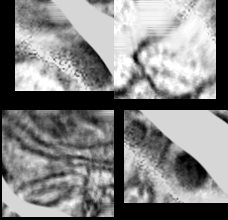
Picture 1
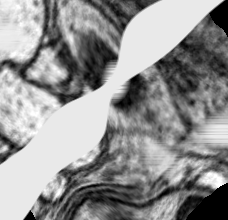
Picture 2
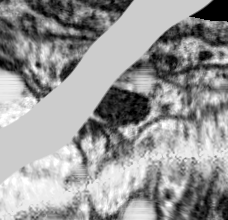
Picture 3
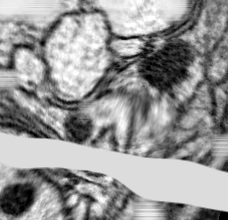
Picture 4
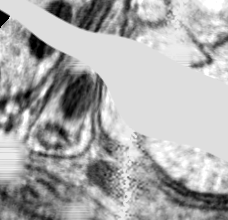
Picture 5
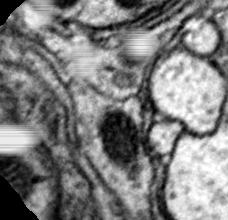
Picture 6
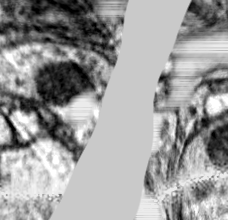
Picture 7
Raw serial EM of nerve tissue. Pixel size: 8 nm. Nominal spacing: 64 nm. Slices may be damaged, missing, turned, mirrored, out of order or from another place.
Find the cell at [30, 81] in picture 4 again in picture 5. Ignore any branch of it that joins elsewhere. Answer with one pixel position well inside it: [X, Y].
[147, 5]

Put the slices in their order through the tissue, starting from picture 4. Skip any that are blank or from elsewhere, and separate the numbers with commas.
4, 5, 1, 6, 3, 2, 7

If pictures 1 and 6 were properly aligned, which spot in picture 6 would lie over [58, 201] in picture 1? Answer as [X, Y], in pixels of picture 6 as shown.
[108, 65]

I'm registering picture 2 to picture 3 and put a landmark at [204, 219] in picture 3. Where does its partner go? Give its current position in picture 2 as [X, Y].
[88, 202]

